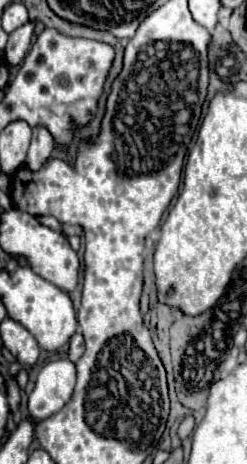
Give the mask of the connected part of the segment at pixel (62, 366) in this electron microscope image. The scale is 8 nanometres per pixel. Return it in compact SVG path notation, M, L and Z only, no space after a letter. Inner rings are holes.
M58 359L46 363L36 379L36 387L28 397L28 413L34 421L42 421L58 413L72 397L76 383L74 363Z

